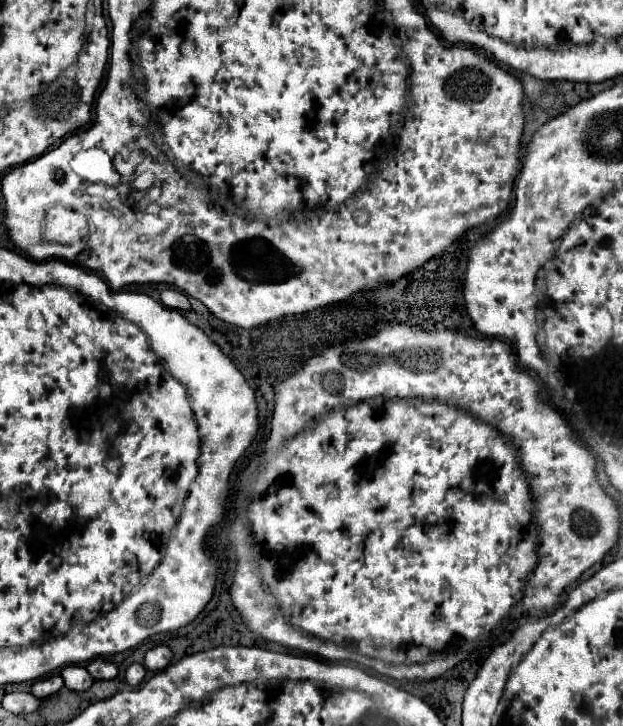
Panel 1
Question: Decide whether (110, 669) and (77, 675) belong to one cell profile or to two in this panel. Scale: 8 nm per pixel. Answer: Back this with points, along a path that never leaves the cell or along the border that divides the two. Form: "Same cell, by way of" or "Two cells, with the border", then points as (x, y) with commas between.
Two cells, with the border (85, 665), (86, 670), (88, 670), (88, 672), (94, 677), (95, 681)

